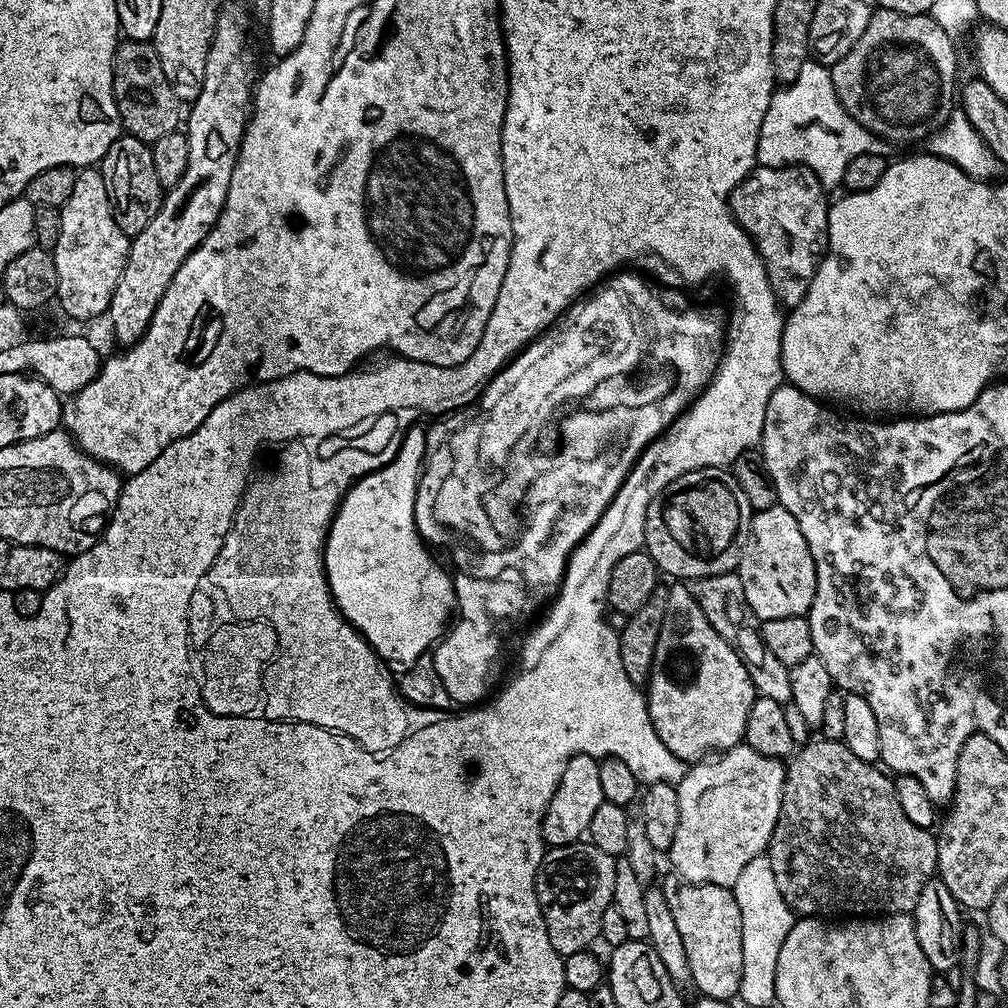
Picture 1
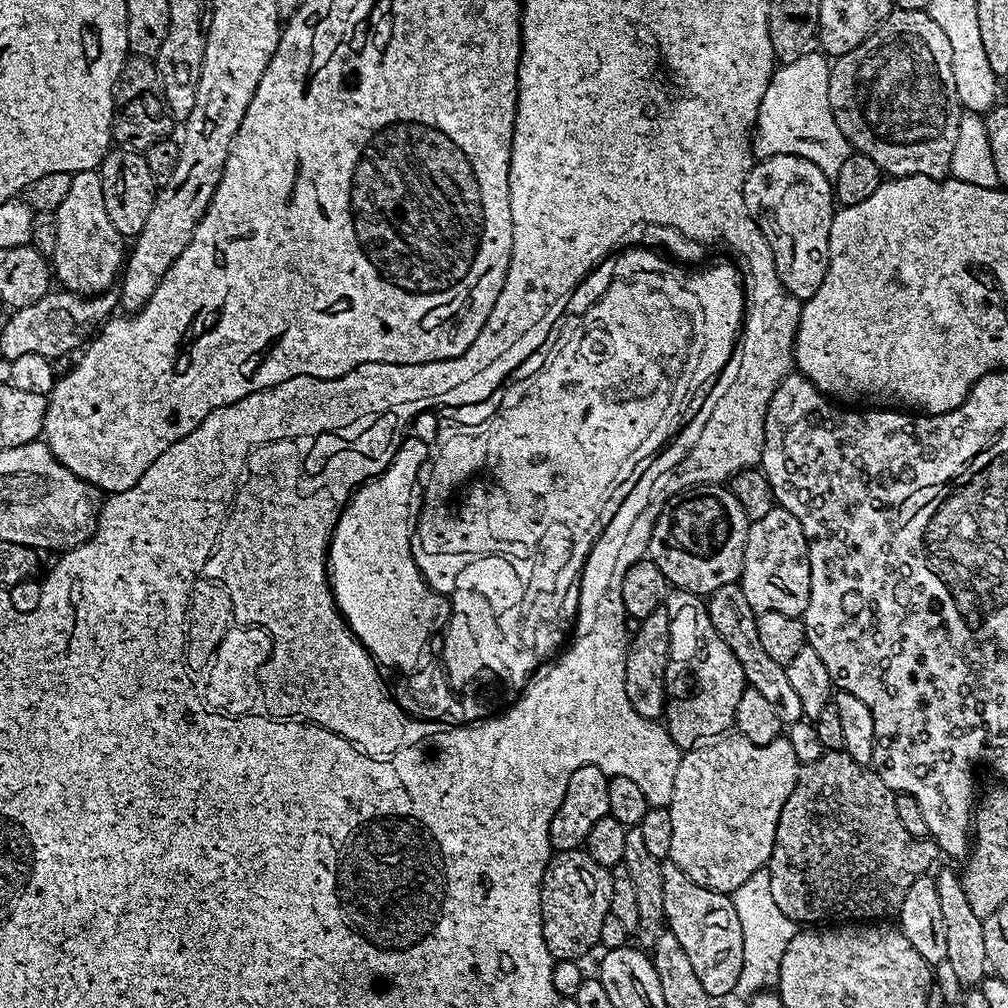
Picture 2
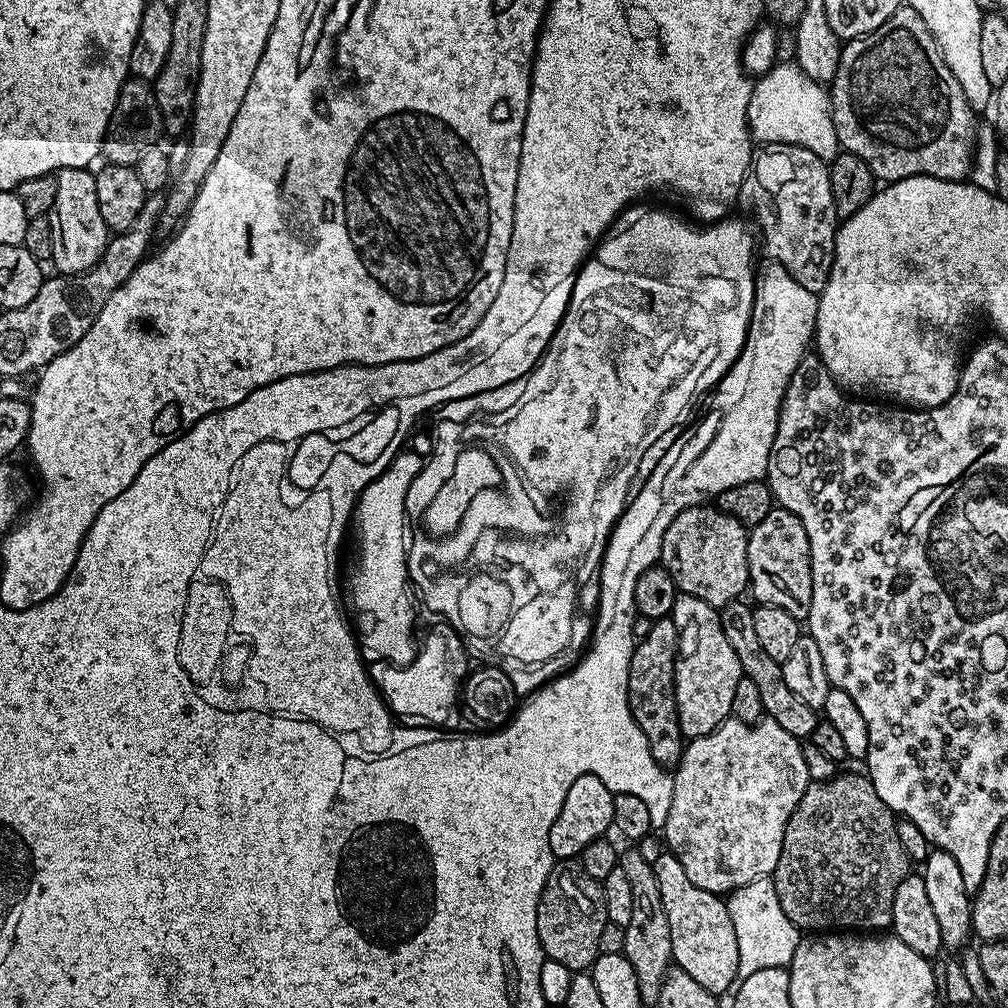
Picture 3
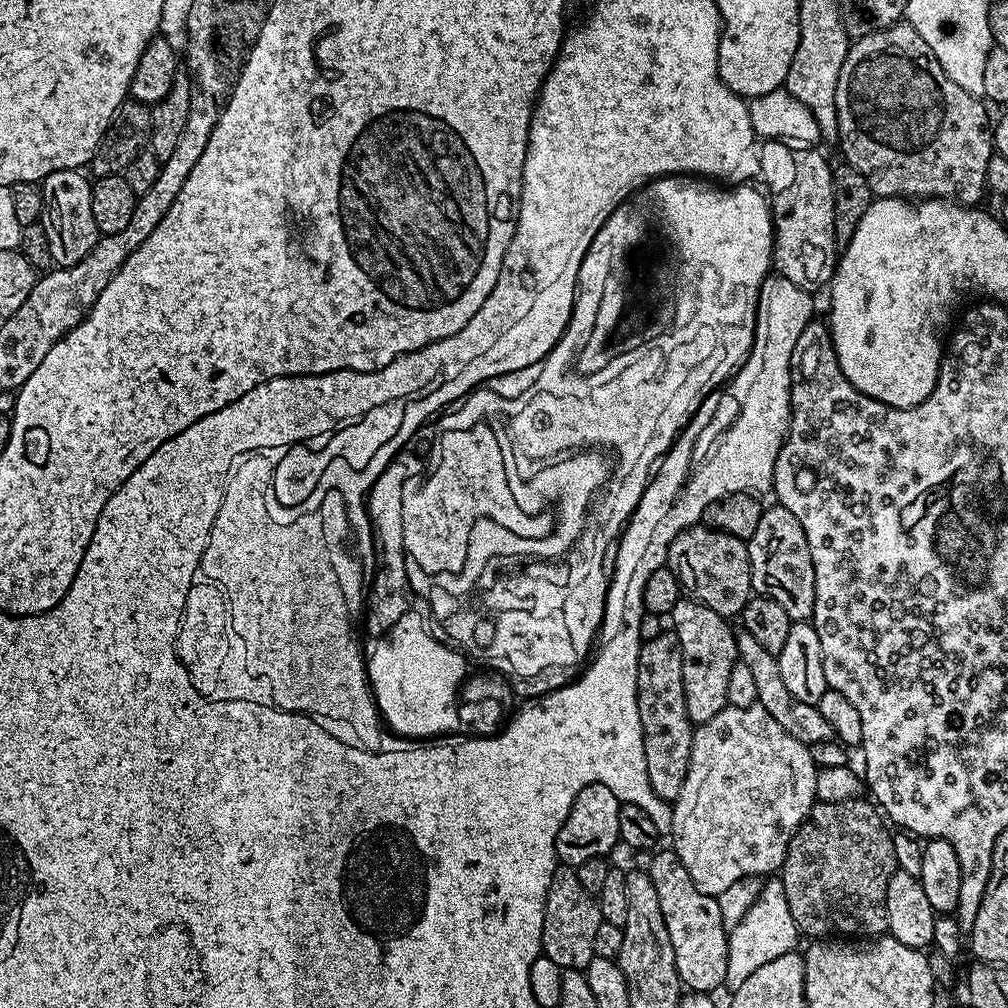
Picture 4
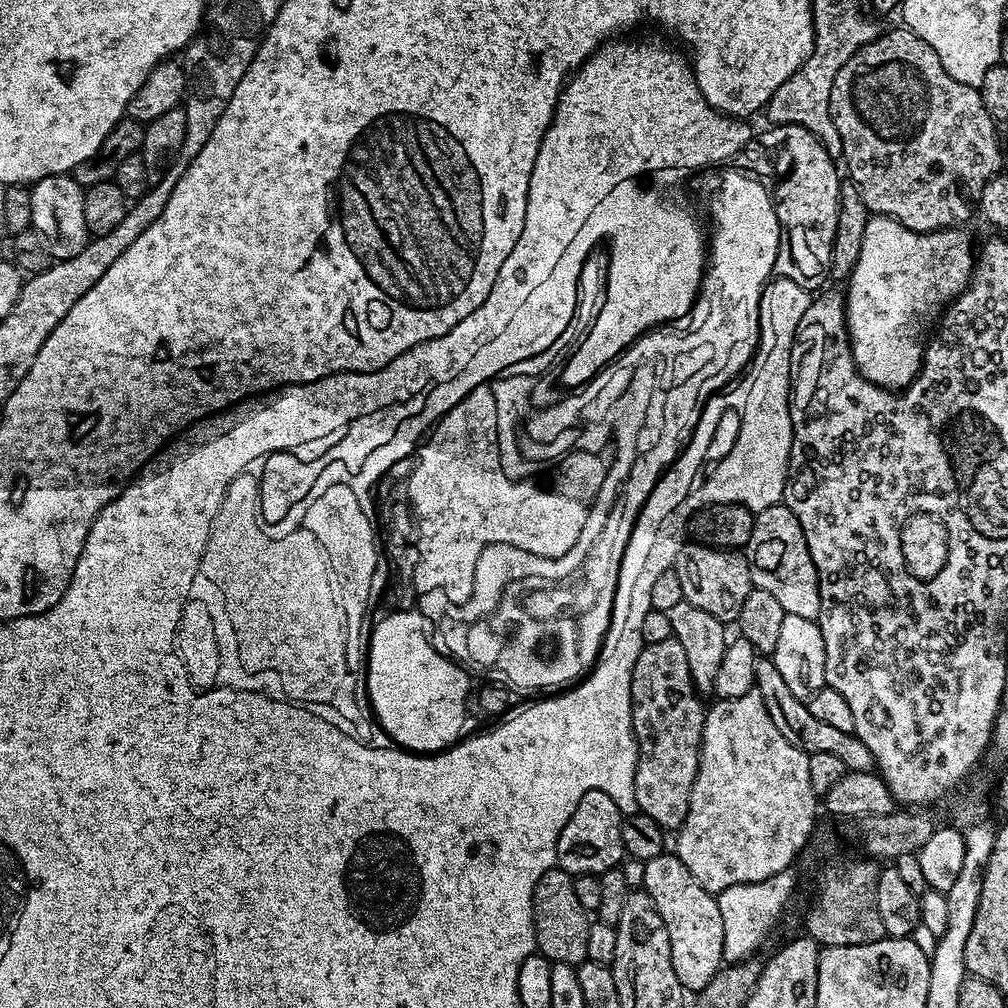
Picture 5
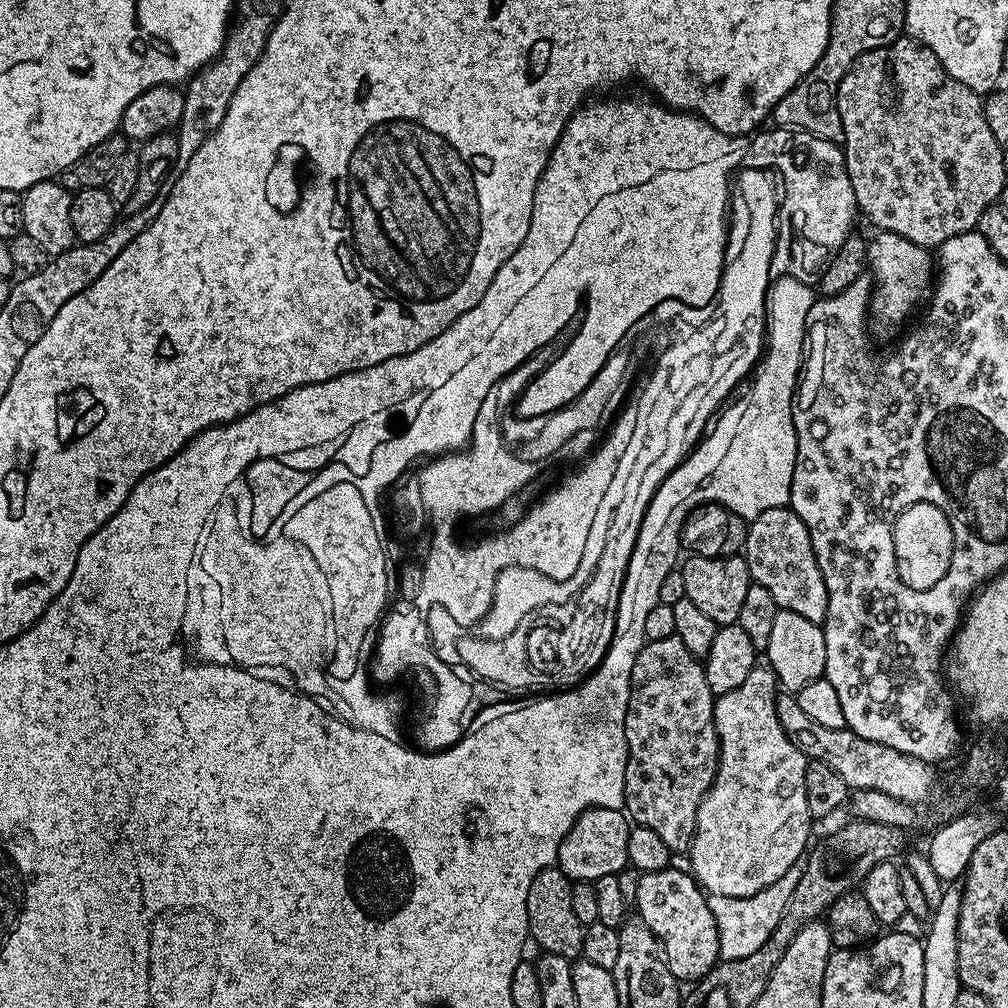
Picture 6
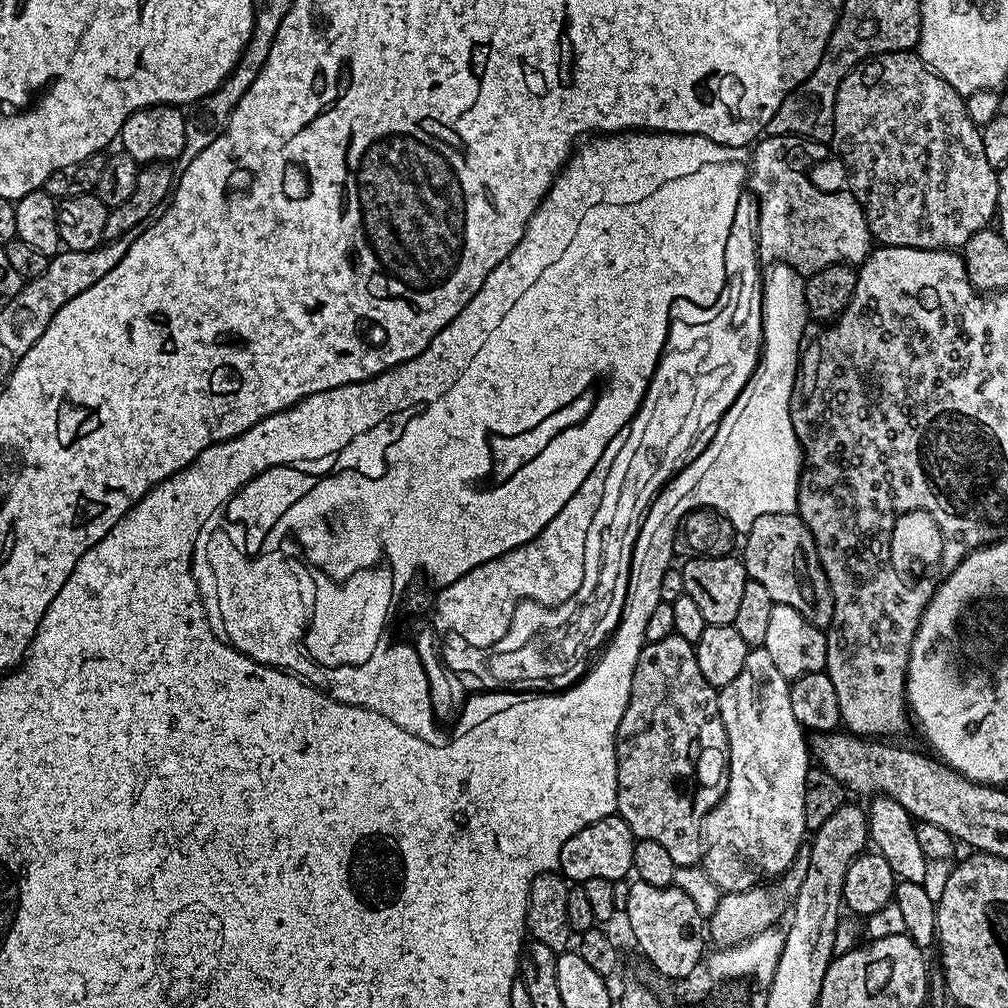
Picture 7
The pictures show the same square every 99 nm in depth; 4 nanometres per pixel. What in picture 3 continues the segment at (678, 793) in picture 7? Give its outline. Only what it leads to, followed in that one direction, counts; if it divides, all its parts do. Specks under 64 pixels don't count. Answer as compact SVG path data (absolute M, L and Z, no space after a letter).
M672 618L654 620L650 634L636 641L636 649L630 658L628 671L628 705L634 722L646 734L650 754L665 770L675 769L679 764L686 738L678 722L678 702L674 674L676 673L676 653L680 650L680 629Z

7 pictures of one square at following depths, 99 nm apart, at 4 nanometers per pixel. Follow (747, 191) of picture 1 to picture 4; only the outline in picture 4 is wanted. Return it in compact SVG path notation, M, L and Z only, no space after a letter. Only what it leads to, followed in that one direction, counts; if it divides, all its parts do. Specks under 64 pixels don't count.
M768 140L765 148L759 149L760 166L765 173L772 172L776 168L776 173L772 176L772 184L776 187L776 193L771 193L770 207L772 210L772 231L774 239L772 241L772 259L774 268L779 275L790 278L790 282L794 282L799 288L807 288L809 290L817 290L829 283L832 279L832 273L836 270L836 262L838 259L838 249L836 247L836 235L834 234L834 198L832 197L832 168L830 164L824 161L824 156L820 152L815 152L812 146L793 146L791 143L782 140Z

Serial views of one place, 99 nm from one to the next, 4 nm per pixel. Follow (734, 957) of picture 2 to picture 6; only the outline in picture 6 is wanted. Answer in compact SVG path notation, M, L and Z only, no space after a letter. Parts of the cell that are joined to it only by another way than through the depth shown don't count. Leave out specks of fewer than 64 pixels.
M669 866L662 870L639 873L640 881L636 884L636 896L634 892L634 908L638 911L639 919L660 939L660 946L665 962L668 963L670 974L676 976L677 981L696 982L707 975L720 960L718 926L715 925L714 914L708 905L708 896L703 888L696 882L691 871L684 872L677 866Z

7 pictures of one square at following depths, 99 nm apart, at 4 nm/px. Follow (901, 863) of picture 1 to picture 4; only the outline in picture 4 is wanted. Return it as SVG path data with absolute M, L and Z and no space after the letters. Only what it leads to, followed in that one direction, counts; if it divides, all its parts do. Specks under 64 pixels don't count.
M857 798L846 802L834 802L833 804L812 805L808 811L808 818L800 825L800 829L792 835L790 846L786 850L784 867L779 873L778 879L783 882L786 890L786 903L790 906L790 914L794 914L794 922L801 933L804 932L808 938L876 938L888 931L888 919L886 918L886 886L890 886L890 878L898 871L896 859L894 858L893 833L884 829L885 821L878 811L875 803L867 799Z

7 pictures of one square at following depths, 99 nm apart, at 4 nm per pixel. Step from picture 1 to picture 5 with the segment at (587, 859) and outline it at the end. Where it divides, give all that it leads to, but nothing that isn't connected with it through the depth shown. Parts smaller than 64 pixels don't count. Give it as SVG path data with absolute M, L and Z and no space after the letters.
M554 867L538 882L532 899L532 913L536 927L536 947L539 955L553 964L579 966L588 959L586 954L586 934L590 923L590 913L578 902L574 894L574 879L561 868Z

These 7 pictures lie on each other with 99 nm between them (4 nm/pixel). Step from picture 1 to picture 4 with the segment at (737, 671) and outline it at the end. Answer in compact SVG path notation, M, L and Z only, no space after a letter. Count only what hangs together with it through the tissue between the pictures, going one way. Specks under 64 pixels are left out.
M681 598L674 606L670 614L671 627L676 633L682 646L682 686L686 694L686 714L690 714L693 725L699 726L710 722L714 714L718 714L722 709L728 707L726 698L726 686L730 682L730 670L738 662L736 654L736 632L731 628L729 621L720 616L714 610L707 608L705 604L699 604L697 600L691 598Z

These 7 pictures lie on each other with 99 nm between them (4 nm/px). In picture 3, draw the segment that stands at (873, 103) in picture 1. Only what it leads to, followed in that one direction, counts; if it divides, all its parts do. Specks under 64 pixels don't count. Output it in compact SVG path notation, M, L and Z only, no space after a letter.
M907 6L899 8L887 22L878 26L878 30L874 30L869 36L849 40L841 47L838 70L830 85L830 99L832 102L832 121L834 122L834 130L838 134L841 149L862 158L862 162L866 162L866 166L870 166L870 170L875 174L877 181L891 182L911 176L933 176L943 180L962 181L969 179L972 170L972 158L976 151L978 120L972 117L975 116L974 109L966 102L966 94L962 94L962 86L958 86L958 78L954 78L954 74L950 74L950 66L946 66L935 38L926 28L926 22L922 22L922 18L912 8Z

